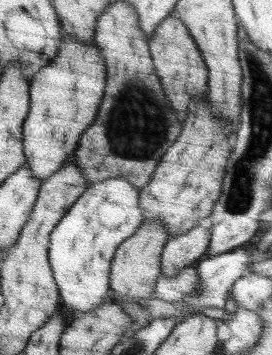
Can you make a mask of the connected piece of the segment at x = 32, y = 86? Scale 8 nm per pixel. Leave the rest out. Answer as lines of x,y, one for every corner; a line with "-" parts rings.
61,30
61,38
62,42
57,57
47,66
40,68
40,71
36,72
32,81
29,82
31,108
22,131
26,163
32,175
41,182
60,169
66,163
68,155
75,153
83,132
94,123
107,84
106,64
95,41
92,41
91,44
83,44
82,41
68,35
64,30

